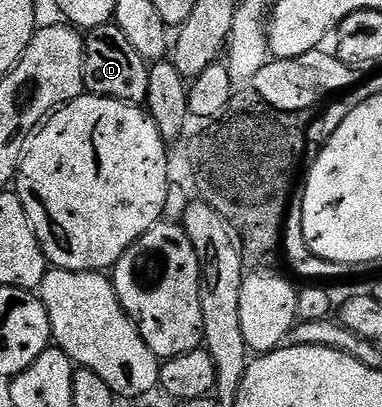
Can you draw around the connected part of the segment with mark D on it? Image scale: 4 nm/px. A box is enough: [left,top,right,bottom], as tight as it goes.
[83,22,149,106]

